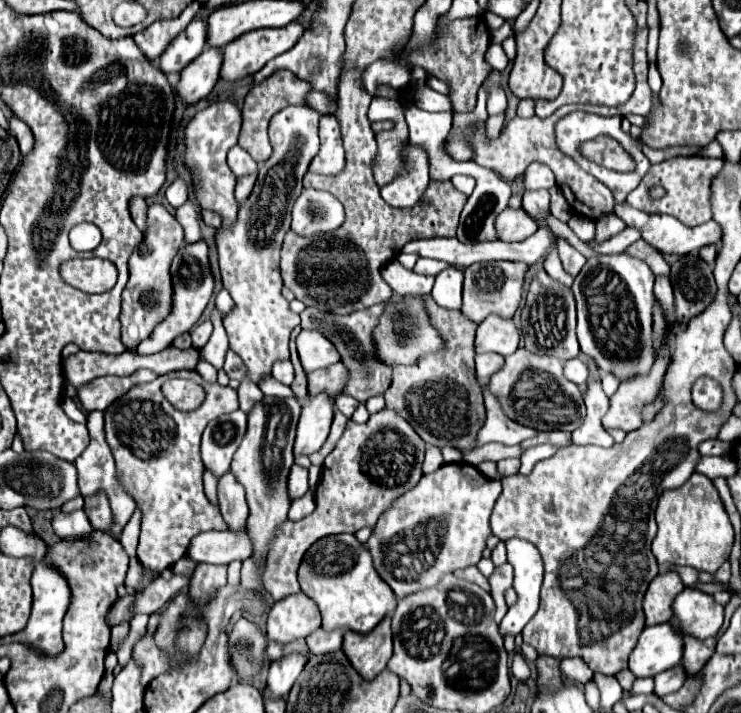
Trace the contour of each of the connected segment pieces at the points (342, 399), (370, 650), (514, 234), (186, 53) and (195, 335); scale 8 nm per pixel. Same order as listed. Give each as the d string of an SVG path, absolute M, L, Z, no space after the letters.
M338 394L336 396L336 408L344 414L344 416L352 416L354 414L354 410L360 406L360 402L358 400L354 400L352 396L348 396L348 394Z
M386 616L372 632L356 634L348 630L344 634L342 650L346 652L352 666L366 680L372 680L378 672L382 672L392 656L392 630L390 616Z
M506 208L496 218L496 230L504 242L520 242L538 230L538 224L526 214L524 208Z
M198 16L194 18L188 28L166 48L166 52L160 56L160 70L178 72L186 64L190 64L206 46L206 18Z
M210 320L194 326L194 328L190 330L192 346L194 346L194 348L204 348L204 344L210 340L210 334L212 334L212 322L210 322Z

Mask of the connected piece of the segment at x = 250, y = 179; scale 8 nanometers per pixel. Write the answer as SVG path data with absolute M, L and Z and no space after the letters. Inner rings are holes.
M252 174L252 176L238 178L235 187L236 202L242 202L244 198L248 198L248 196L250 196L250 192L252 192L253 190L255 183L256 174Z

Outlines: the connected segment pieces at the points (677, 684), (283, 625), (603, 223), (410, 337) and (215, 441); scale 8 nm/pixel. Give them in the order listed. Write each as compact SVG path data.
M678 664L666 672L660 672L658 676L654 676L654 694L664 696L670 692L676 692L682 688L686 678L688 676L686 676L686 672L682 672L682 664Z
M304 592L286 596L274 602L268 612L268 640L286 644L296 638L306 638L320 628L320 622L318 606Z
M614 214L602 216L602 218L596 222L596 238L594 238L596 244L602 244L604 240L620 234L624 226L626 226L626 224L622 224L622 220L620 220L618 216L614 216Z
M404 296L400 304L384 306L384 312L372 332L372 340L376 348L376 358L388 366L410 366L414 364L414 360L418 360L418 356L440 352L440 348L444 346L442 336L438 336L438 330L430 324L426 306L422 304L422 296Z
M242 410L224 414L208 422L202 434L202 462L220 480L228 470L242 436L246 434L246 414Z

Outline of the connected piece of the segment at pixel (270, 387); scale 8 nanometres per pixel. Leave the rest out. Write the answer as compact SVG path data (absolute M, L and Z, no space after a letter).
M266 378L264 382L260 382L260 390L264 392L264 396L294 396L288 386L280 384L274 378Z

